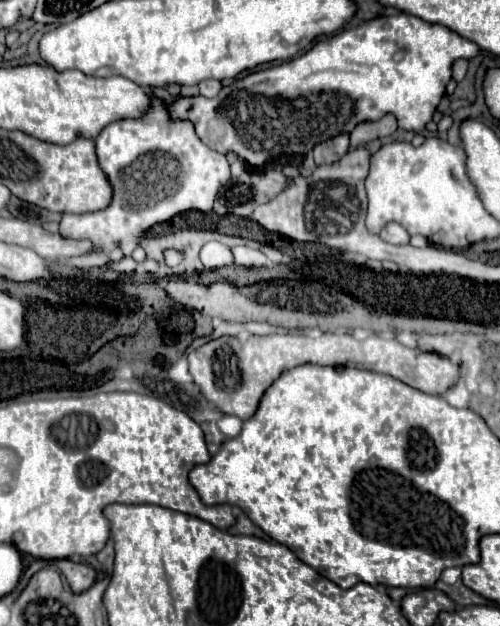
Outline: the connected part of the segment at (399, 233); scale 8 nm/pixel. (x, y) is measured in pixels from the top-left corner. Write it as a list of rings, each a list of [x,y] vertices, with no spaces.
[[[396,222],[386,224],[382,228],[380,236],[382,236],[382,240],[386,240],[390,244],[396,244],[396,246],[402,246],[402,244],[408,244],[410,242],[410,234],[400,224],[396,224]]]

